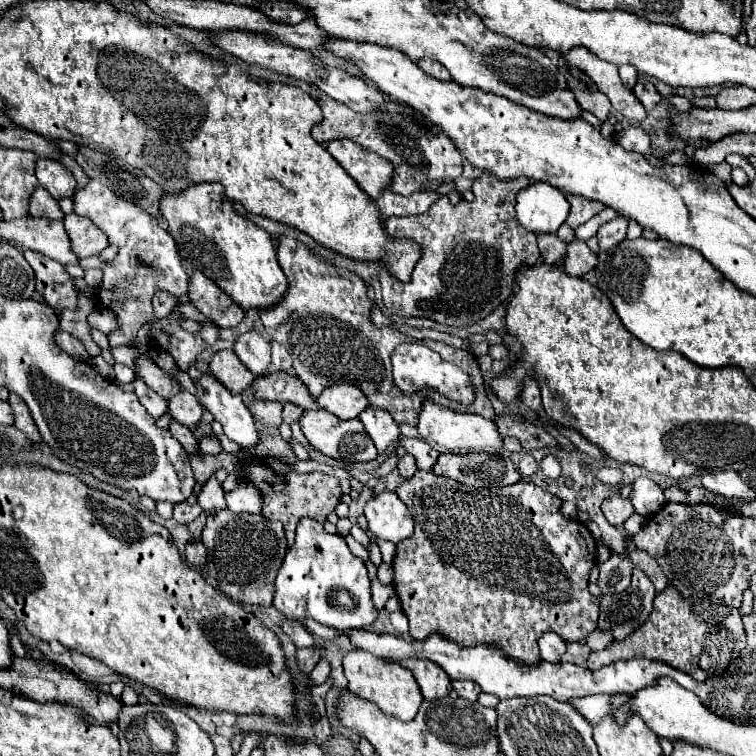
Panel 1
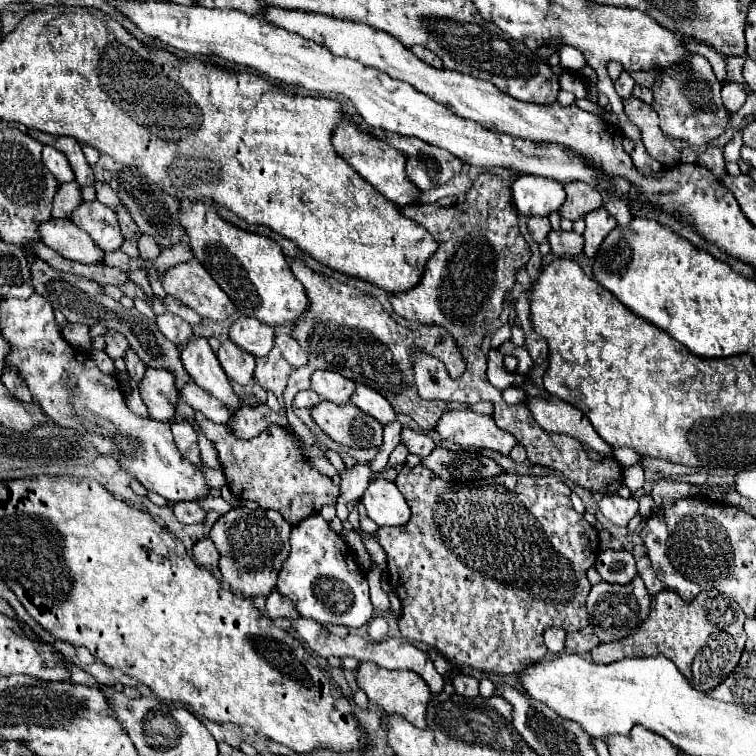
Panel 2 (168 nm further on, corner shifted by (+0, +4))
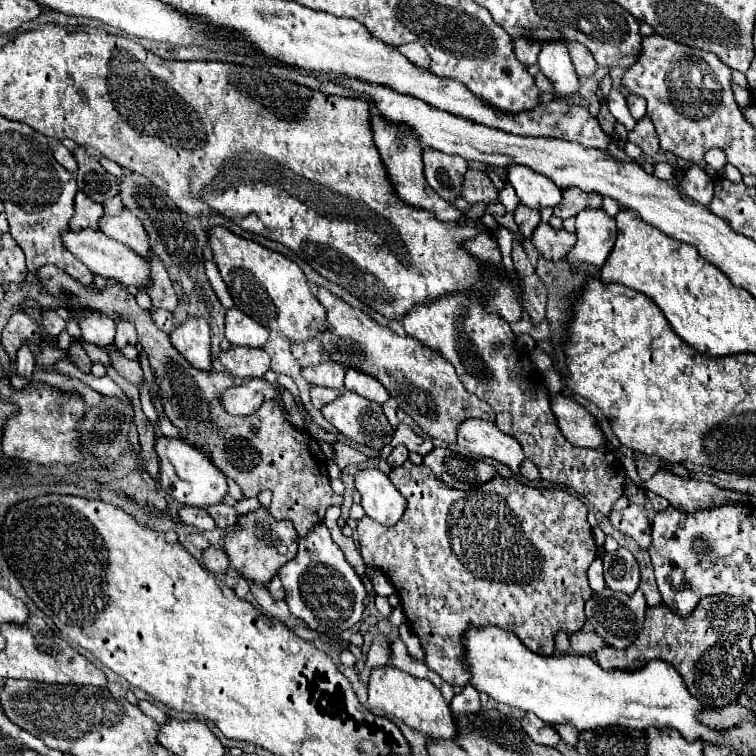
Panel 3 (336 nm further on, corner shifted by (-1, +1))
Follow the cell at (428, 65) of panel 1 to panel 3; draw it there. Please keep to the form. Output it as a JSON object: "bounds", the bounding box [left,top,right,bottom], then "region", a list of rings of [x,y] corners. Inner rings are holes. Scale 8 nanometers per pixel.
{"bounds":[398,42,430,68],"region":[[[410,42],[410,44],[402,44],[398,46],[398,52],[402,52],[412,64],[416,64],[418,68],[428,68],[430,66],[430,56],[428,52],[422,48],[422,44],[418,42]]]}

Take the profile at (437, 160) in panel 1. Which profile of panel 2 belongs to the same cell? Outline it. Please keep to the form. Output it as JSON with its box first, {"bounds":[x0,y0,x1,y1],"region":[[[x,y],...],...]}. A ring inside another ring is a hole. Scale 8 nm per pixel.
{"bounds":[371,129,463,191],"region":[[[371,129],[371,133],[387,141],[395,149],[405,151],[409,169],[407,173],[421,191],[447,183],[463,167],[463,163],[457,161],[457,157],[453,157],[451,153],[445,153],[445,149],[427,145],[425,141],[419,141],[415,137],[401,137],[397,133],[385,133],[381,129]]]}

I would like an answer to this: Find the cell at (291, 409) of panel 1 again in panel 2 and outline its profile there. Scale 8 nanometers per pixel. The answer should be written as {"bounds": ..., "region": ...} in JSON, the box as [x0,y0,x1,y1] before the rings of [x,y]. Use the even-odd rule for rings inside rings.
{"bounds":[293,389,321,409],"region":[[[305,389],[305,391],[301,391],[301,393],[295,395],[295,401],[293,401],[293,403],[295,403],[297,407],[309,407],[309,409],[311,409],[311,407],[315,407],[319,401],[321,401],[321,399],[317,397],[317,393],[313,393],[313,389]]]}

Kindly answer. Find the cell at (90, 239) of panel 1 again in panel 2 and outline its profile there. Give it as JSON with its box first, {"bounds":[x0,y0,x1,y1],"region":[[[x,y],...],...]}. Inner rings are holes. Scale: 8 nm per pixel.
{"bounds":[71,201,125,251],"region":[[[99,201],[79,205],[71,221],[87,231],[103,251],[117,251],[125,241],[117,223],[117,213]]]}

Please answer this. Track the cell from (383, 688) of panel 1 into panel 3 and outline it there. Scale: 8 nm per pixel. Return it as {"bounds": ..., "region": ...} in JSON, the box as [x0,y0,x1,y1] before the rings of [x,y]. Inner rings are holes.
{"bounds":[368,666,454,738],"region":[[[392,666],[374,668],[368,682],[368,704],[374,710],[382,710],[390,716],[396,716],[412,730],[418,730],[430,738],[450,738],[454,736],[454,720],[450,706],[444,702],[440,690],[422,678],[414,678],[408,672],[396,670]]]}

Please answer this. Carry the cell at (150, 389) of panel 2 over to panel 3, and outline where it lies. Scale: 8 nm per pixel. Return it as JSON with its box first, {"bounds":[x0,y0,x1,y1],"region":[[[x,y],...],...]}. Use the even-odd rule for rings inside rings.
{"bounds":[106,344,144,386],"region":[[[112,344],[110,348],[106,348],[106,350],[108,350],[110,358],[112,358],[112,366],[116,368],[116,372],[118,372],[122,378],[126,378],[128,382],[132,382],[132,384],[136,384],[136,386],[140,386],[140,384],[144,382],[144,372],[142,372],[138,360],[126,360],[126,358],[122,358],[122,356],[116,352],[116,346],[114,346],[114,344]]]}

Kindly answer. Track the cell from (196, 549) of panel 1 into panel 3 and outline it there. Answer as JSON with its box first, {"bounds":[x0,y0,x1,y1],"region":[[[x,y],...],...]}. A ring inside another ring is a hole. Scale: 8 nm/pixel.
{"bounds":[202,546,228,574],"region":[[[208,546],[202,552],[202,560],[204,560],[206,570],[212,574],[226,574],[228,572],[228,556],[224,554],[224,550]]]}

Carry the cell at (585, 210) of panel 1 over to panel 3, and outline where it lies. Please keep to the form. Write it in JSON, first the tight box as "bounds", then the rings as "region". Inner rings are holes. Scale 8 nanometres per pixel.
{"bounds":[554,188,602,220],"region":[[[566,188],[562,190],[562,204],[558,204],[554,208],[554,216],[560,216],[562,220],[576,216],[578,212],[586,210],[586,208],[602,208],[602,196],[594,194],[594,192],[582,192],[580,188]]]}

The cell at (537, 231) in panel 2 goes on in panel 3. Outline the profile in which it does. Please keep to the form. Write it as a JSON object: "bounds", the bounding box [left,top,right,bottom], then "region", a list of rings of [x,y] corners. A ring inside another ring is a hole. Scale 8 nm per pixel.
{"bounds":[514,206,540,240],"region":[[[518,206],[518,208],[514,210],[514,220],[516,220],[520,232],[524,234],[524,238],[530,240],[532,234],[534,234],[534,230],[536,230],[536,226],[540,224],[540,212],[534,212],[532,208],[522,208],[522,206]]]}

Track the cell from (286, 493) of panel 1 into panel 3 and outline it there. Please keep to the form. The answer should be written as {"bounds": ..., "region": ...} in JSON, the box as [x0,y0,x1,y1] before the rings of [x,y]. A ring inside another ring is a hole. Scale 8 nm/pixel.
{"bounds":[36,266,342,536],"region":[[[42,266],[36,274],[40,286],[58,302],[60,308],[68,310],[70,314],[80,310],[92,310],[102,312],[112,320],[124,318],[134,324],[138,332],[138,342],[146,352],[154,378],[160,386],[166,416],[174,426],[180,428],[182,440],[202,448],[210,456],[214,466],[242,488],[246,498],[254,498],[262,490],[270,490],[272,516],[278,520],[290,520],[298,536],[306,536],[310,524],[322,522],[330,506],[342,506],[342,496],[334,494],[334,490],[330,488],[326,460],[320,452],[318,442],[312,436],[294,428],[282,416],[282,410],[276,402],[274,408],[260,408],[256,414],[246,418],[222,412],[218,396],[224,388],[234,384],[234,378],[226,372],[198,372],[196,368],[190,368],[182,354],[172,346],[168,334],[154,324],[150,310],[142,310],[132,294],[128,294],[120,286],[108,286],[102,290],[84,286],[56,266]],[[252,426],[258,428],[256,436],[250,434]]]}

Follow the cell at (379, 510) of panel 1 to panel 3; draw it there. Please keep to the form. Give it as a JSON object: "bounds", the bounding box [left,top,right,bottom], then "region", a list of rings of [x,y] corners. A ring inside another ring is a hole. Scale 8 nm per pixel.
{"bounds":[356,468,408,526],"region":[[[376,468],[358,472],[356,490],[362,496],[362,508],[366,510],[366,516],[384,526],[394,526],[408,506],[406,498],[394,488],[390,478]]]}

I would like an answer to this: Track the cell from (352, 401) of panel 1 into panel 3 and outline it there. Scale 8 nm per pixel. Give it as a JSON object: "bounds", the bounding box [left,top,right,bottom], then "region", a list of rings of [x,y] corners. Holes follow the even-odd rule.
{"bounds":[302,362,344,390],"region":[[[322,362],[318,366],[304,368],[302,376],[314,386],[324,386],[324,388],[334,388],[334,390],[344,388],[344,368],[334,362]]]}

